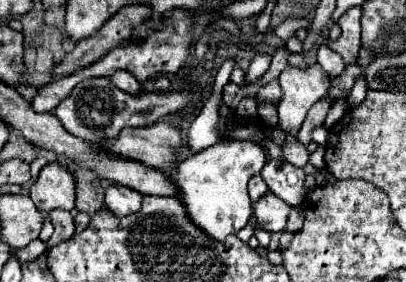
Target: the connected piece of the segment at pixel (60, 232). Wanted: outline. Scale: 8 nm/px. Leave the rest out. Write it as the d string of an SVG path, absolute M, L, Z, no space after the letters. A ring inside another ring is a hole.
M51 210L51 212L49 212L49 218L51 218L53 226L55 226L55 232L53 232L53 236L47 240L47 249L45 254L53 248L53 246L65 242L69 236L75 234L73 216L71 216L69 212L65 212L65 210Z

